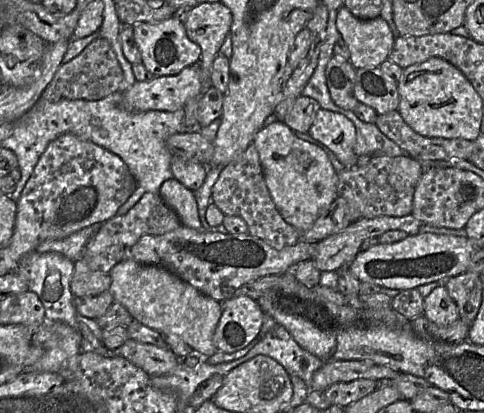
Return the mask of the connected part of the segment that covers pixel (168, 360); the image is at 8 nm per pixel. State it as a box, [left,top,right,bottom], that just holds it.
[113,339,179,377]

